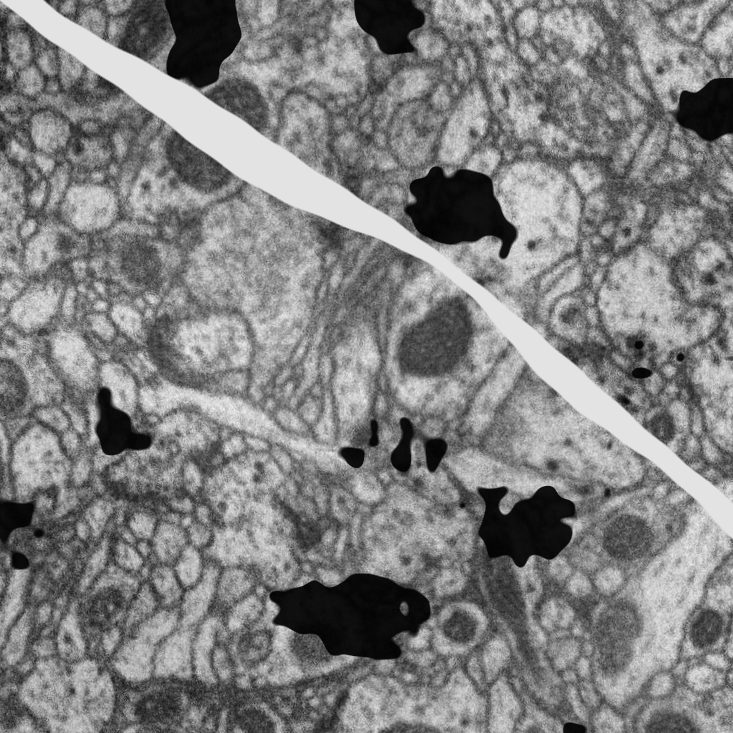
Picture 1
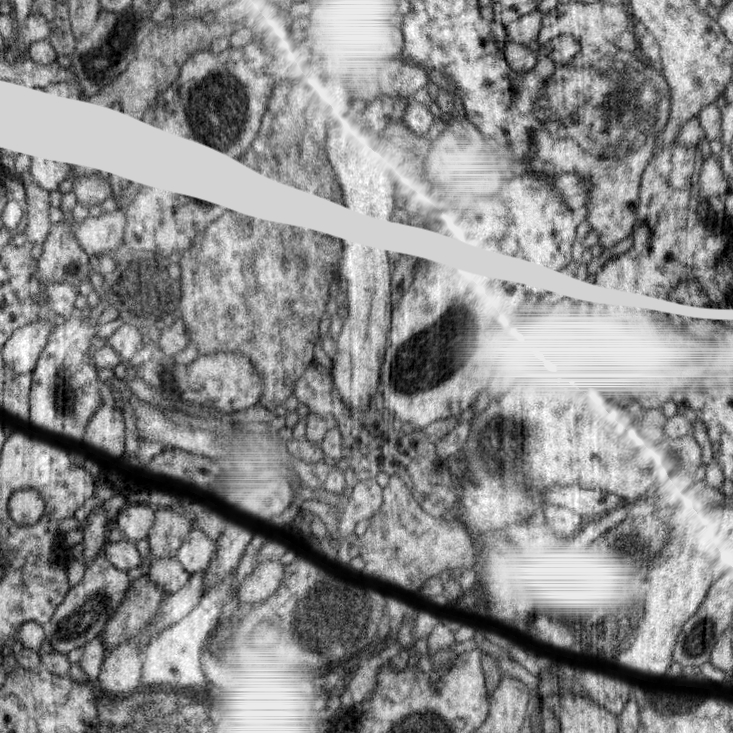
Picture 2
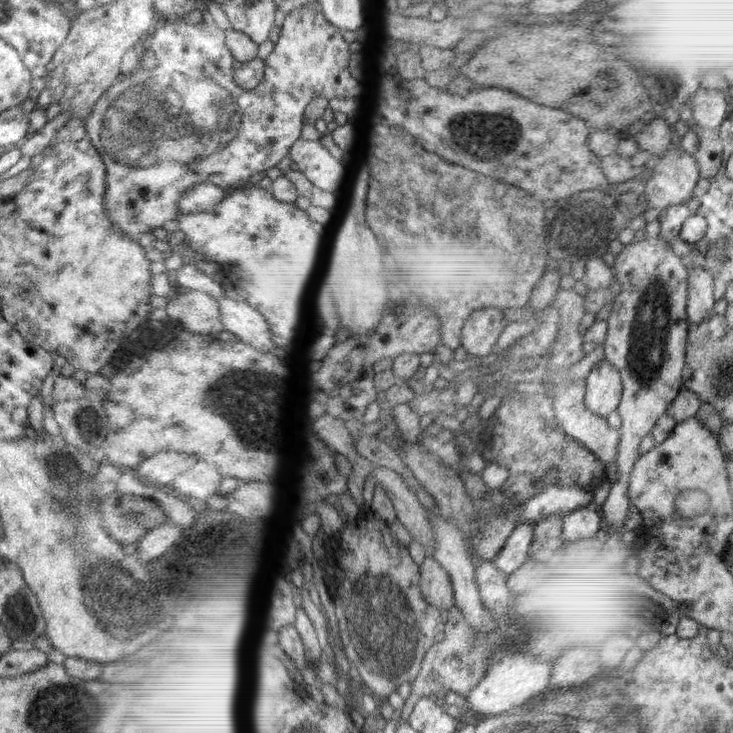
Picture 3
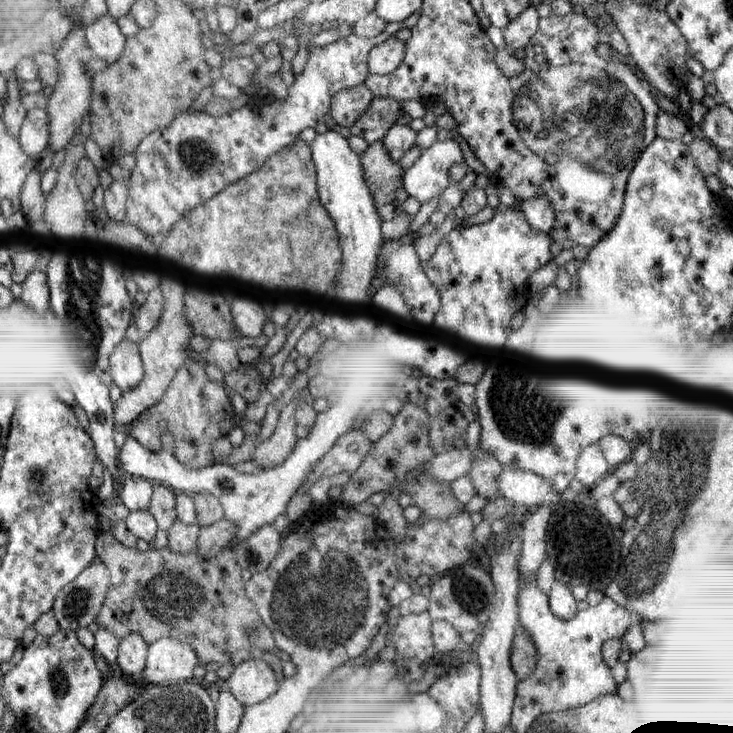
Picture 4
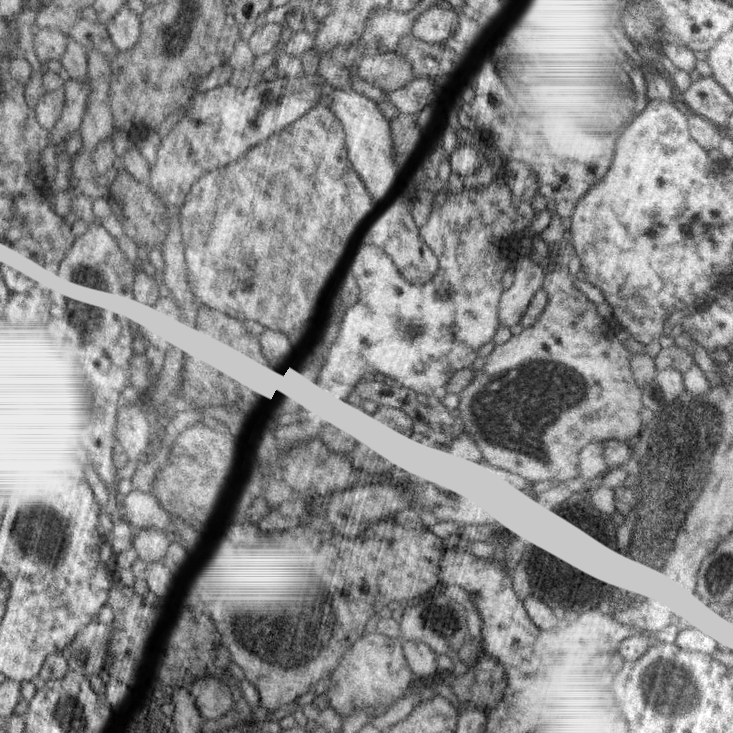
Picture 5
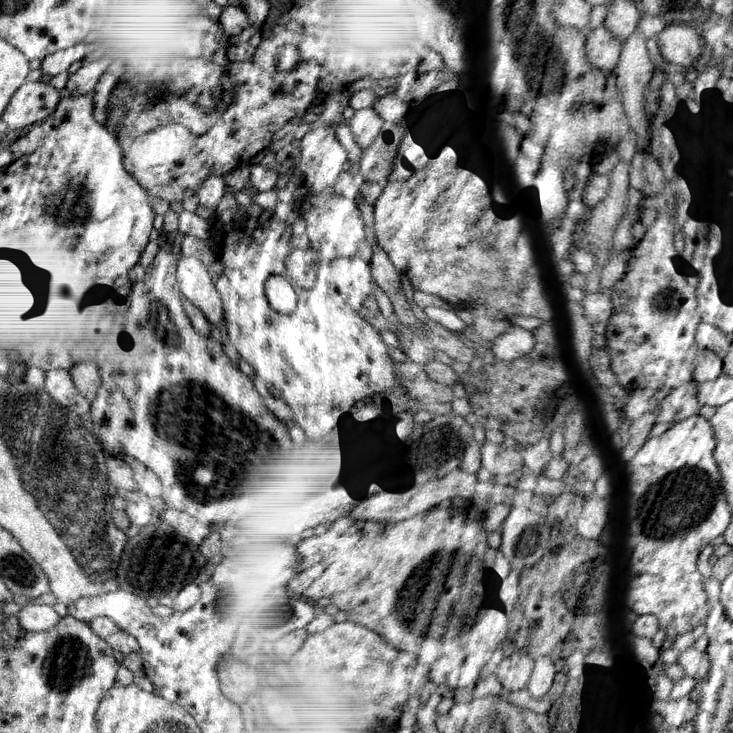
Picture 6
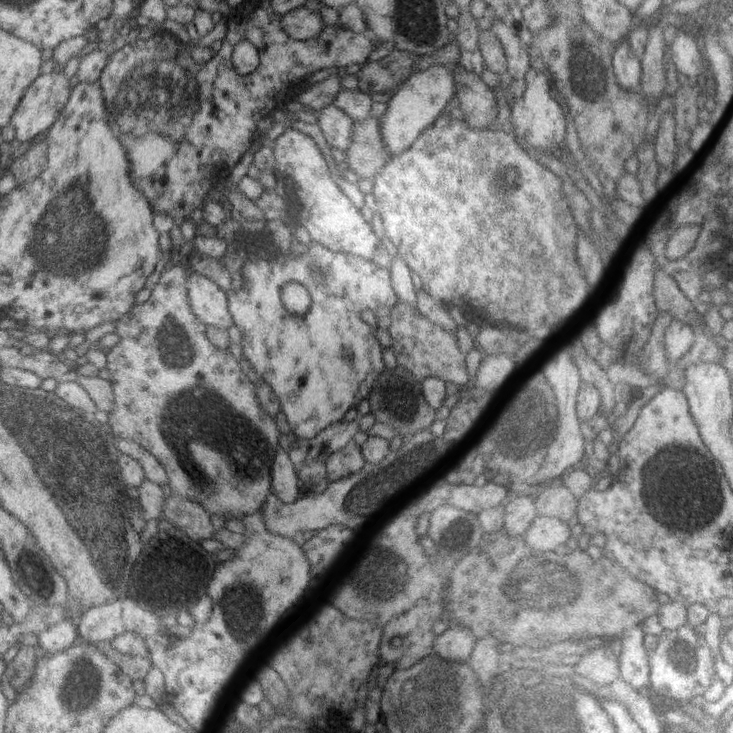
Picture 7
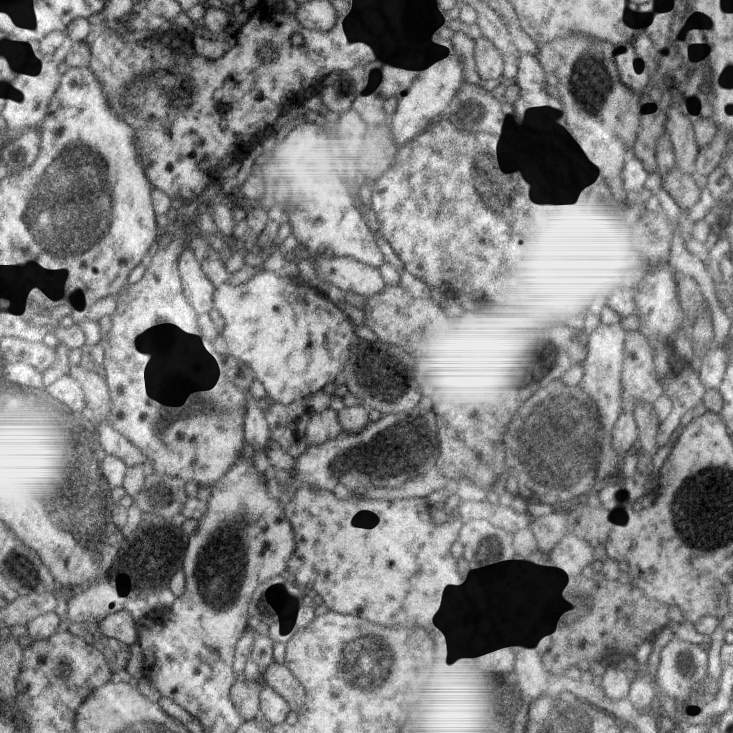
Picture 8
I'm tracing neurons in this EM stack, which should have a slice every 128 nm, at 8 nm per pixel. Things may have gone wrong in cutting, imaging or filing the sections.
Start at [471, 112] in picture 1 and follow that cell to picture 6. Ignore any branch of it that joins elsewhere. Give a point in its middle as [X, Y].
[335, 226]

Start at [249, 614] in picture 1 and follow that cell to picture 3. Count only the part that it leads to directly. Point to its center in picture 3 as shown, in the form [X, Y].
[435, 585]

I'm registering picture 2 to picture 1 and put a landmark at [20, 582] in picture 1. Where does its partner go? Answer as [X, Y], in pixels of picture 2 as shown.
[3, 593]

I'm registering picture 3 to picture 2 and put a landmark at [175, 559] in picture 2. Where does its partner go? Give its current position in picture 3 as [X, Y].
[524, 566]

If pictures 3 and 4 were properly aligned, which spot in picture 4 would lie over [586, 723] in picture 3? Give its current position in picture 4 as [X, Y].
[131, 709]

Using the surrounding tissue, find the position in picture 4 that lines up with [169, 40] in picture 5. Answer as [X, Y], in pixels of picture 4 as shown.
[148, 64]

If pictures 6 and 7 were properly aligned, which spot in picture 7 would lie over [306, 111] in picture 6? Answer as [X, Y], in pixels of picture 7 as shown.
[268, 115]

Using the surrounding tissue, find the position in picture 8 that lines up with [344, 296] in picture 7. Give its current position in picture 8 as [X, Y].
[329, 292]

